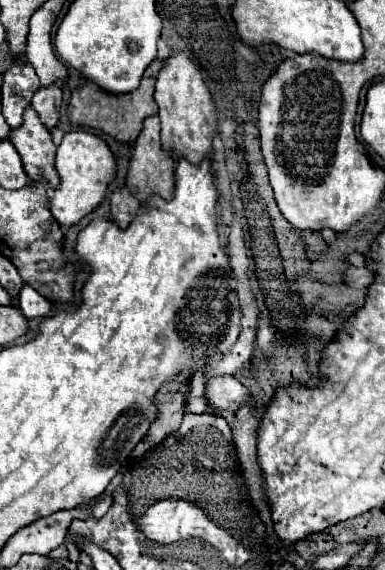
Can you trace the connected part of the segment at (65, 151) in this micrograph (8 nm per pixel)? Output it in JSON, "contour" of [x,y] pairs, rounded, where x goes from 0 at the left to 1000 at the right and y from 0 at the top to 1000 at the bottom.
{"contour":[[[182,230],[166,237],[161,251],[145,258],[140,293],[151,300],[156,325],[125,349],[125,367],[161,398],[197,395],[218,377],[249,367],[265,356],[275,328],[301,304],[301,286],[275,247],[229,230]]]}

